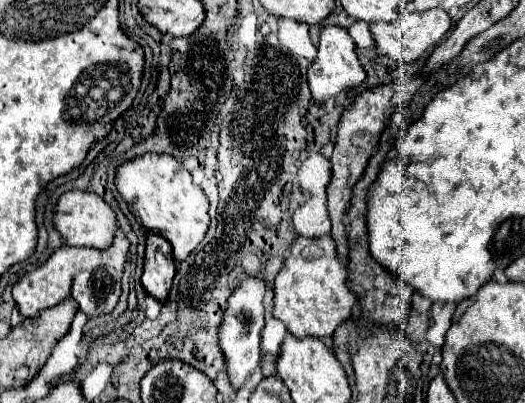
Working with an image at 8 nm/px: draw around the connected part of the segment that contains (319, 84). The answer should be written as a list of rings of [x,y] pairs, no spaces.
[[[342,26],[322,28],[320,40],[318,40],[318,56],[308,68],[308,84],[314,100],[322,104],[328,98],[336,98],[340,92],[350,92],[354,86],[360,86],[364,80],[366,80],[366,74],[356,56],[356,44],[350,38],[348,30]]]

